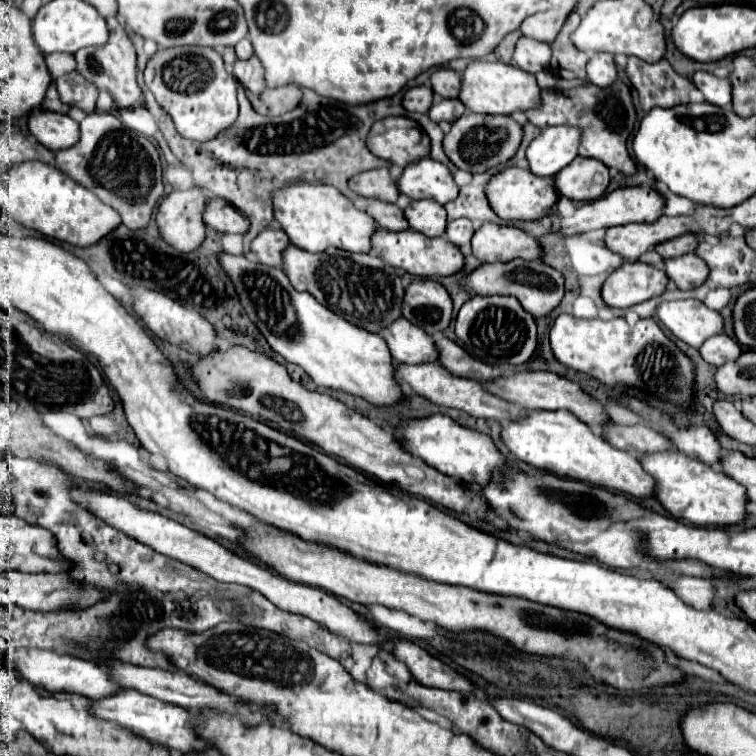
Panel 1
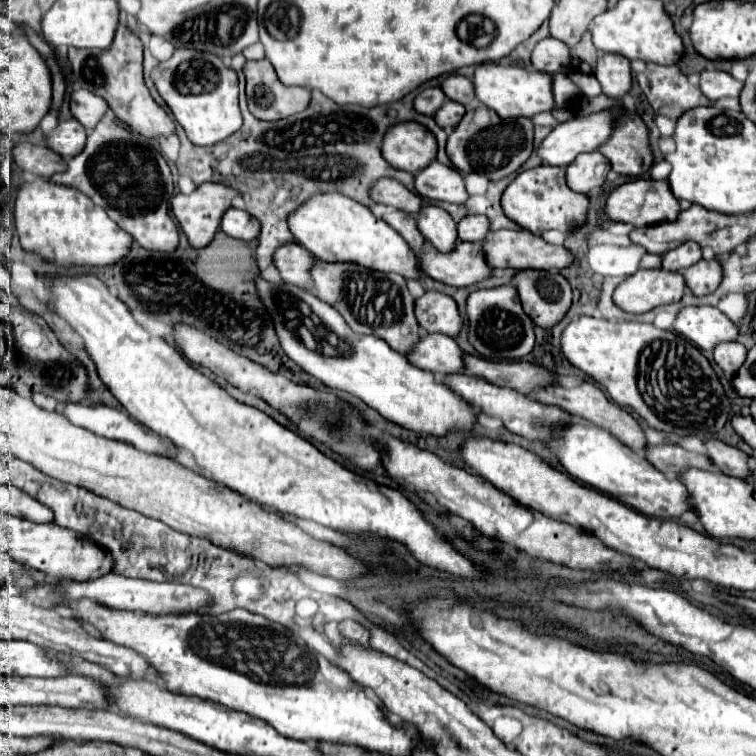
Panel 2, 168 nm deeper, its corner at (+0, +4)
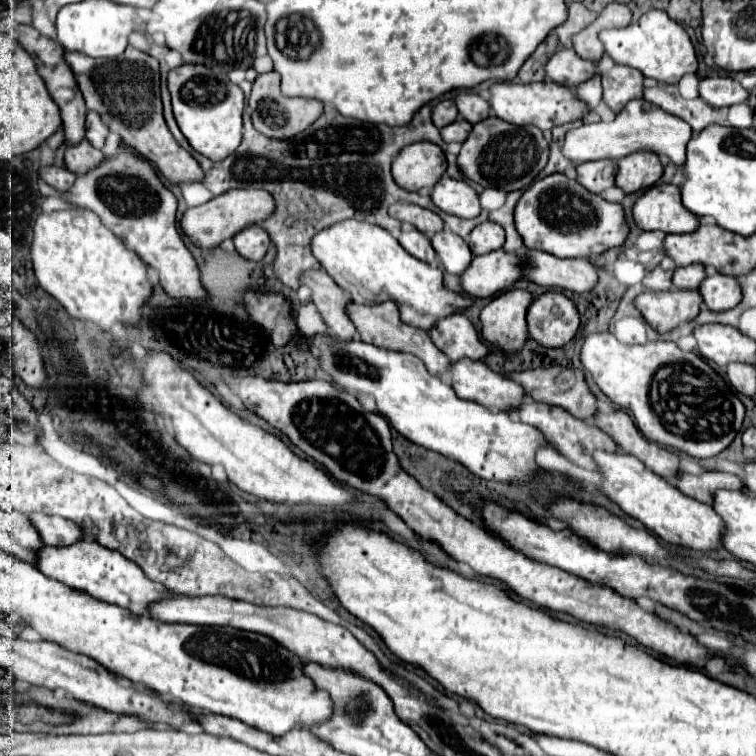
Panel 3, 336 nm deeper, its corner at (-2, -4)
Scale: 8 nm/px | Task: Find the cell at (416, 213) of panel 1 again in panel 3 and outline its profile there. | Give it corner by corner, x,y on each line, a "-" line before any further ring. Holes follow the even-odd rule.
442,230
442,232
434,234
432,246
434,246
440,262
444,264
444,268
456,276
460,276
474,258
468,244
450,230

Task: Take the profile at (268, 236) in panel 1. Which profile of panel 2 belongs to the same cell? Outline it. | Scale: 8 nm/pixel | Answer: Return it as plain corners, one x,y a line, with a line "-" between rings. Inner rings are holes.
286,242
274,250
272,262
284,282
312,290
312,278
308,278
308,262
312,262
312,258
314,256
298,242

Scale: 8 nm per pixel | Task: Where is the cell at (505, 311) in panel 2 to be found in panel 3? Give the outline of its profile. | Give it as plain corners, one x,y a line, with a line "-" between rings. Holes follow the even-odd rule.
508,290
508,292
502,292
498,298
494,298
480,314
480,322
482,322
482,336
500,346
502,352
506,354
512,354
512,352
518,352
524,342
526,342
526,312
528,312
528,306
532,304
534,296
528,292
528,290

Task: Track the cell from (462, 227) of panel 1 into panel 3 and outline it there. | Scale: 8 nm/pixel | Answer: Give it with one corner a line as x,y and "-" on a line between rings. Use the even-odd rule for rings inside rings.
482,222
478,224
468,238
468,246
472,250
474,256
482,256
488,252
494,252
498,248
504,246
504,230
502,226
494,224
494,222

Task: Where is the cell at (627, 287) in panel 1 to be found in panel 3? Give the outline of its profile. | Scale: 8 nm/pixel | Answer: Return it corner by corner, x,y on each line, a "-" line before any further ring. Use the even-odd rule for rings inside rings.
668,290
668,292
644,292
636,298
636,308
644,320
660,334
678,328
698,316
702,306
700,292
692,290

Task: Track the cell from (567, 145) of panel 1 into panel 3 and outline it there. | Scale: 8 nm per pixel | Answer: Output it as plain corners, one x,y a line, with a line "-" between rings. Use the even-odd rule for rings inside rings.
632,100
612,122
596,122
570,130
566,134
562,152
574,164
582,164
588,160
602,160
602,158
610,158
618,162
634,152
646,150
652,154
664,154
678,168
682,168
686,162
686,144
690,142
690,138
692,138
692,128
682,118
670,116
668,112
664,112
652,102

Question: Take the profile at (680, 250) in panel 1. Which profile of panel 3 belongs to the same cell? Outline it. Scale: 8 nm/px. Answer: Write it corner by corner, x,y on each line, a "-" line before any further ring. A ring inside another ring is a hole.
694,264
694,266
686,266
686,268
678,268
674,272
674,288
678,290
698,290
702,280
706,278
706,270
702,264

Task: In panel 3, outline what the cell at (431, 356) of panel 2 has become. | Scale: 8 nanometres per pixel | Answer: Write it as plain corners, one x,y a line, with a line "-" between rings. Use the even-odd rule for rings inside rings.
460,360
450,366
452,388
460,398
478,402
490,410
512,412
524,402
524,390
504,374
496,374
484,362

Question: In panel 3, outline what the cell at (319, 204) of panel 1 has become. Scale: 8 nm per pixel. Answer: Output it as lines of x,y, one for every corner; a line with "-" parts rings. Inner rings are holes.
354,218
338,222
322,230
322,234
314,236
312,250
322,268
342,290
346,290
352,296
356,304
374,306
392,300
398,304
402,322
414,328
428,332
436,326
438,320
466,310
474,304
470,296
456,294
444,288
442,270
438,266
432,268
430,264
422,264
418,258
410,256
400,246
400,242
380,226
360,222

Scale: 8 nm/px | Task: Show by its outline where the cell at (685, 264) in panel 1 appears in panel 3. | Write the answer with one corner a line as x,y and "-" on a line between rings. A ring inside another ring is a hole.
722,274
708,276
700,286
700,294
704,298
704,304
714,312
732,310
742,300
738,280
734,276
722,276

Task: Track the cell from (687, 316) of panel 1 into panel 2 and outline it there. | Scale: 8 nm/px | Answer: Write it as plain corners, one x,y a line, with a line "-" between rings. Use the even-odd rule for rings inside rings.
684,306
676,316
674,330
702,350
738,338
736,324
714,306

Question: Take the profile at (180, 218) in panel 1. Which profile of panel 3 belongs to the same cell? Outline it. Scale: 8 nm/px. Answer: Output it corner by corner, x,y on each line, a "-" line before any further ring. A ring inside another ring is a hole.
228,190
222,196
212,198
206,204
200,204
196,208
188,208
184,218
182,218
182,228
184,232
202,248
210,246
220,246
224,240
234,238
238,232
244,228
264,222
270,218
276,210
274,198
266,190

